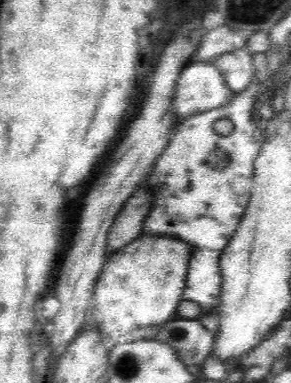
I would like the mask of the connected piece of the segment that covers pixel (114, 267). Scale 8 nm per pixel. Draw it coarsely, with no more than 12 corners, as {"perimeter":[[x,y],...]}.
{"perimeter":[[143,233],[89,301],[113,351],[177,319],[193,247]]}

